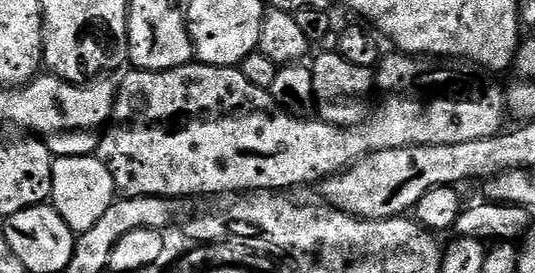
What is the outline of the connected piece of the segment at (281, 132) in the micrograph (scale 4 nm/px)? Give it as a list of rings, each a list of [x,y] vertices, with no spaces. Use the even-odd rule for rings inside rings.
[[[397,50],[383,55],[376,69],[376,88],[382,91],[382,105],[374,117],[363,119],[362,123],[348,128],[340,128],[337,124],[329,124],[321,118],[307,118],[305,116],[293,116],[291,112],[283,112],[278,103],[271,98],[267,89],[260,86],[252,86],[248,78],[238,68],[217,68],[207,64],[191,62],[163,72],[143,72],[130,70],[123,78],[122,84],[117,85],[114,98],[114,111],[111,112],[108,127],[101,133],[98,141],[96,156],[105,164],[108,180],[111,185],[119,188],[122,196],[168,196],[171,198],[195,198],[194,196],[222,196],[225,192],[230,194],[249,194],[252,192],[264,192],[267,190],[290,190],[286,188],[298,188],[301,184],[314,184],[326,180],[330,176],[336,176],[351,168],[358,160],[363,160],[369,152],[380,150],[392,150],[403,148],[409,144],[423,144],[424,146],[448,146],[460,142],[476,142],[484,138],[492,138],[503,131],[502,123],[508,120],[506,102],[507,93],[504,88],[497,84],[493,75],[479,69],[477,64],[471,64],[469,60],[461,58],[439,58],[436,56],[411,56]]]

